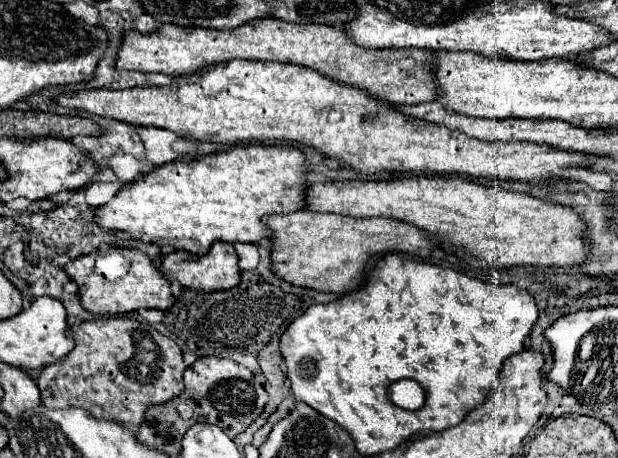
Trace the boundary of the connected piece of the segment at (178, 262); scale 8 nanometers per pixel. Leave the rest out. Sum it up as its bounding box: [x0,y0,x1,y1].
[160,241,240,293]

